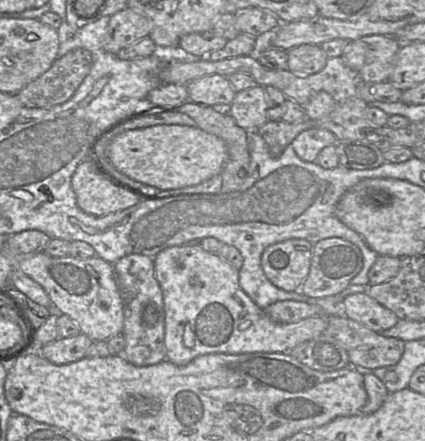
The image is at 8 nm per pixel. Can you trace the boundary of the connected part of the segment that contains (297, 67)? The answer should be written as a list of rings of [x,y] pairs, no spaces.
[[[302,44],[286,51],[288,70],[301,75],[320,72],[328,57],[320,45]]]

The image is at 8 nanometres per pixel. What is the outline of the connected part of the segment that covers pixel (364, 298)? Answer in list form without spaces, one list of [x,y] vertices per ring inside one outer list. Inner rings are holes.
[[[365,292],[347,296],[342,305],[345,317],[381,333],[395,326],[399,318]]]

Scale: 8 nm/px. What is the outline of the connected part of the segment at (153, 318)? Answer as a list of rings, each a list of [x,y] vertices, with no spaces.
[[[130,254],[113,264],[124,310],[124,359],[135,366],[150,366],[166,360],[163,293],[155,277],[154,258]]]

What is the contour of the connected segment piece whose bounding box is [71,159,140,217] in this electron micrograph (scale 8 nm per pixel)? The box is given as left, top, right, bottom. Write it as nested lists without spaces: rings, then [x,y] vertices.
[[[88,159],[77,166],[72,175],[71,185],[78,207],[96,217],[125,210],[140,202],[132,192],[99,175]]]

